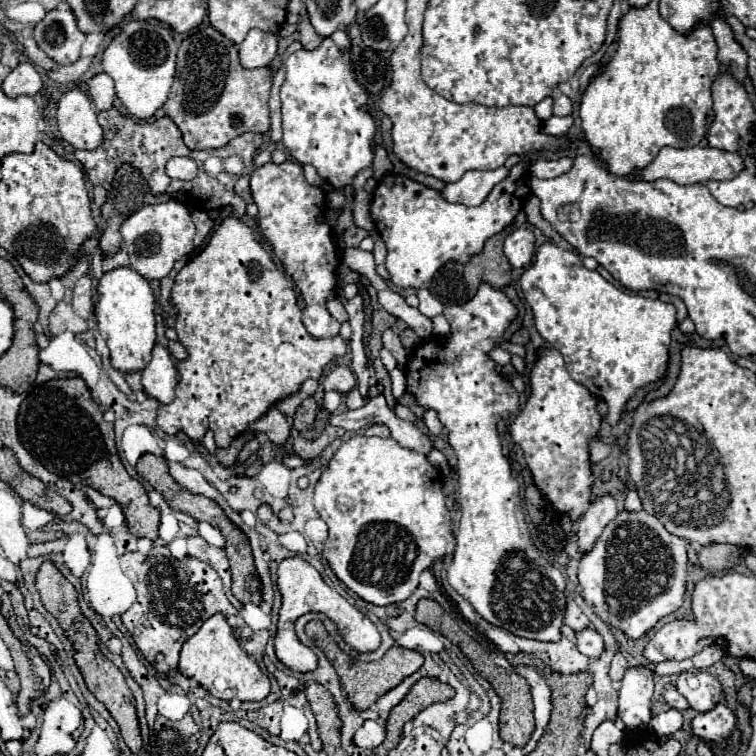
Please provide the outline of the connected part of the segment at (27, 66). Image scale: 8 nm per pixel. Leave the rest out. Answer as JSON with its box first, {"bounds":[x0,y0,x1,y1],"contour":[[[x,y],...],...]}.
{"bounds":[2,62,42,98],"contour":[[[20,62],[2,82],[2,92],[8,98],[18,98],[18,96],[34,96],[42,88],[42,78],[36,72],[34,64],[30,62]]]}

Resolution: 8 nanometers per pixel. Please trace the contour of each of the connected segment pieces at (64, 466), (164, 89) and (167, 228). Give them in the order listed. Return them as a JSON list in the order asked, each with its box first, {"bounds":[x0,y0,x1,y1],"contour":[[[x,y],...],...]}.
[{"bounds":[18,378,160,540],"contour":[[[82,378],[50,380],[32,386],[20,404],[18,438],[26,444],[26,450],[36,460],[42,460],[42,466],[50,468],[56,476],[66,476],[66,480],[74,480],[74,484],[86,484],[116,500],[126,516],[130,534],[150,540],[158,538],[160,512],[148,502],[142,484],[122,466],[114,444],[114,426],[104,422],[102,412],[90,398],[90,390]]]},{"bounds":[102,22,176,120],"contour":[[[128,22],[106,48],[102,68],[116,82],[116,96],[126,110],[138,120],[148,120],[168,100],[176,74],[176,42],[172,30],[152,22]]]},{"bounds":[120,200,194,280],"contour":[[[178,200],[144,206],[124,220],[120,232],[124,238],[124,250],[130,256],[130,266],[146,280],[162,280],[170,274],[176,260],[194,250],[194,222],[190,220],[188,208]]]}]

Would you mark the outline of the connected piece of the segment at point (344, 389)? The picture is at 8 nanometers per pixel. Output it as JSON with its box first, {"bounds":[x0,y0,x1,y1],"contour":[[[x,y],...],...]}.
{"bounds":[322,366,356,394],"contour":[[[336,366],[328,372],[322,386],[324,386],[324,392],[336,390],[340,394],[348,394],[356,386],[356,378],[354,378],[352,370],[348,370],[348,366]]]}

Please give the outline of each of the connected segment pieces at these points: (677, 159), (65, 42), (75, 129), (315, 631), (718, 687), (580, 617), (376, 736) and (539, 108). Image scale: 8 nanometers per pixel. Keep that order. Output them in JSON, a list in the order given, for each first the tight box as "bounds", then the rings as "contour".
[{"bounds":[634,146,744,184],"contour":[[[692,146],[684,150],[676,148],[662,148],[660,154],[654,158],[654,162],[644,168],[634,172],[636,178],[644,178],[648,182],[654,182],[658,178],[668,178],[676,184],[698,184],[698,182],[708,182],[708,180],[732,180],[738,172],[742,172],[744,160],[738,156],[738,152],[726,152],[720,148],[708,148],[708,146]]]},{"bounds":[34,10,86,64],"contour":[[[50,10],[34,28],[34,40],[46,56],[58,64],[72,64],[80,58],[80,46],[86,40],[76,26],[70,10]]]},{"bounds":[56,90,104,150],"contour":[[[70,90],[60,98],[56,120],[62,138],[74,148],[94,150],[104,140],[104,132],[96,120],[92,100],[82,90]]]},{"bounds":[304,620,424,710],"contour":[[[312,620],[312,622],[306,624],[304,630],[306,630],[306,636],[312,638],[314,646],[318,646],[318,648],[326,654],[326,658],[332,662],[334,670],[336,670],[338,676],[340,676],[342,688],[344,688],[344,692],[346,692],[346,698],[352,702],[352,706],[354,706],[356,710],[366,710],[366,708],[370,708],[380,696],[384,696],[388,690],[392,690],[394,686],[398,686],[406,676],[414,674],[414,672],[424,664],[422,654],[418,654],[416,650],[406,650],[406,648],[402,648],[402,646],[392,646],[378,662],[356,662],[356,660],[352,660],[348,654],[344,654],[344,652],[336,646],[336,642],[328,636],[328,632],[324,630],[324,626],[322,626],[320,622]]]},{"bounds":[676,672,722,712],"contour":[[[682,672],[676,680],[676,690],[696,712],[708,712],[714,702],[722,702],[722,684],[708,672]]]},{"bounds":[564,600,590,632],"contour":[[[568,600],[566,616],[564,616],[564,624],[570,626],[574,632],[580,632],[580,630],[584,630],[584,628],[590,624],[590,620],[582,614],[582,610],[576,606],[574,600]]]},{"bounds":[354,720,385,750],"contour":[[[366,720],[354,734],[354,742],[364,750],[374,750],[385,738],[385,726],[373,720]]]},{"bounds":[534,98,552,120],"contour":[[[544,98],[542,102],[538,102],[538,104],[534,106],[534,112],[536,112],[536,116],[538,116],[540,120],[550,118],[550,116],[552,116],[552,98]]]}]

